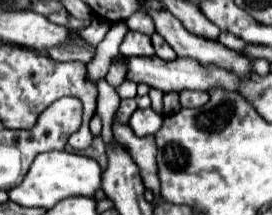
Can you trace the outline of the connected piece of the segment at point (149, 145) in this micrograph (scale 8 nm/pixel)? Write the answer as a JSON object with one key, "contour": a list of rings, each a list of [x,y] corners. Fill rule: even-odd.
{"contour":[[[116,116],[112,120],[112,132],[114,138],[126,146],[126,150],[132,154],[134,162],[140,168],[140,176],[146,188],[150,188],[155,199],[160,199],[160,180],[158,180],[158,164],[156,164],[156,144],[152,136],[134,136],[130,132],[130,126],[124,122],[118,122]]]}

